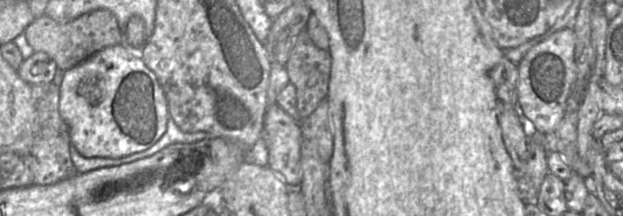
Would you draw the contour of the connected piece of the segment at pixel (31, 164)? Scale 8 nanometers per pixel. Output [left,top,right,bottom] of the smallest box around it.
[22,82,78,185]

